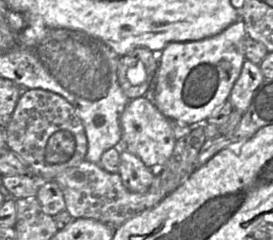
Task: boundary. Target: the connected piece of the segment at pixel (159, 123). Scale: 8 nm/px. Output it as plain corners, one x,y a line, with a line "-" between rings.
145,96
128,101
120,116
120,126
121,150
126,150
138,156
151,169
157,169
168,161
173,152
176,139
169,120

